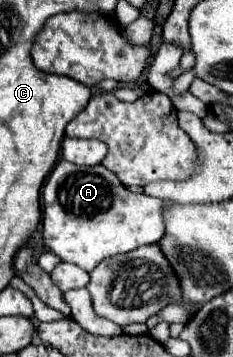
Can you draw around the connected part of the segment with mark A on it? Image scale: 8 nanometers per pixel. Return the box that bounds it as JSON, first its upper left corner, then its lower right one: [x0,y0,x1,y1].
[43,161,165,271]

